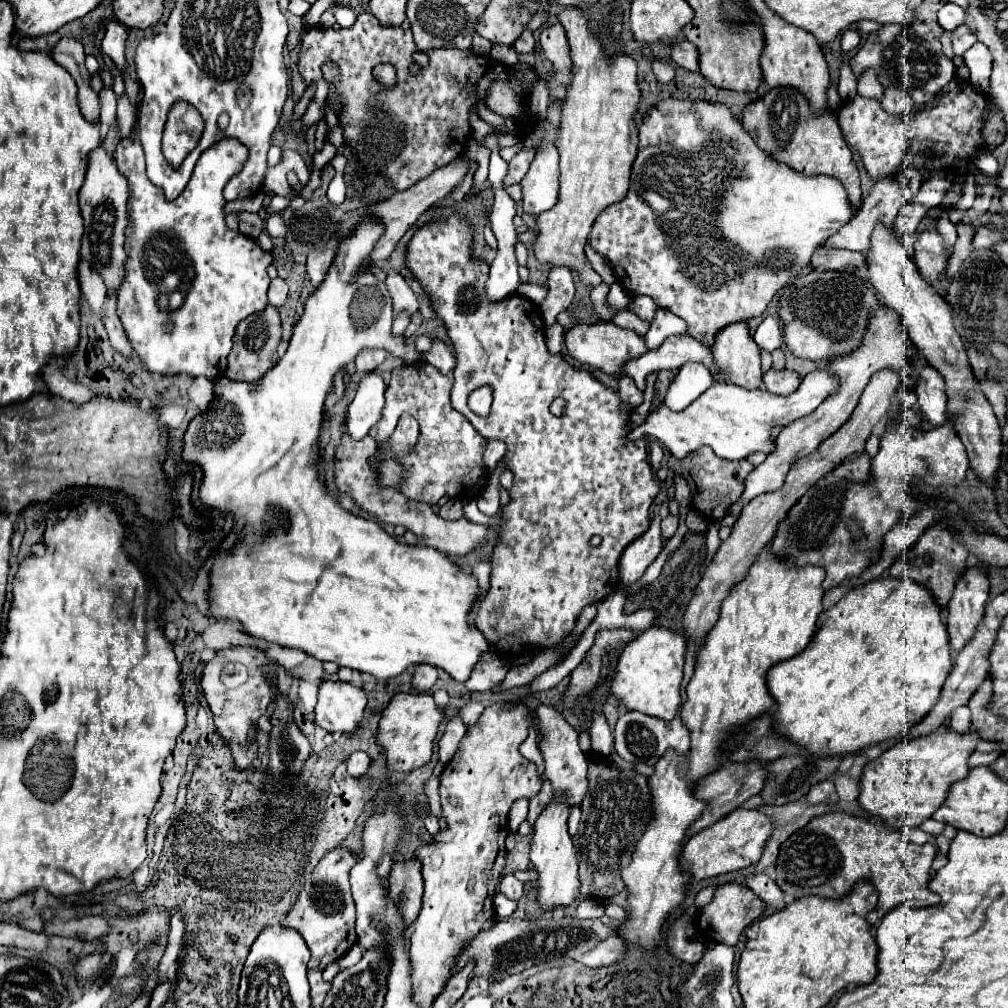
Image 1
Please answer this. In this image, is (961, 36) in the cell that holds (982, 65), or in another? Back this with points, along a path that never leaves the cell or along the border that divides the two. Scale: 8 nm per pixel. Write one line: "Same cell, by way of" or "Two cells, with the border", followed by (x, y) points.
Two cells, with the border (962, 57), (970, 48), (972, 48), (972, 46), (974, 46), (974, 44), (976, 44), (977, 41)

